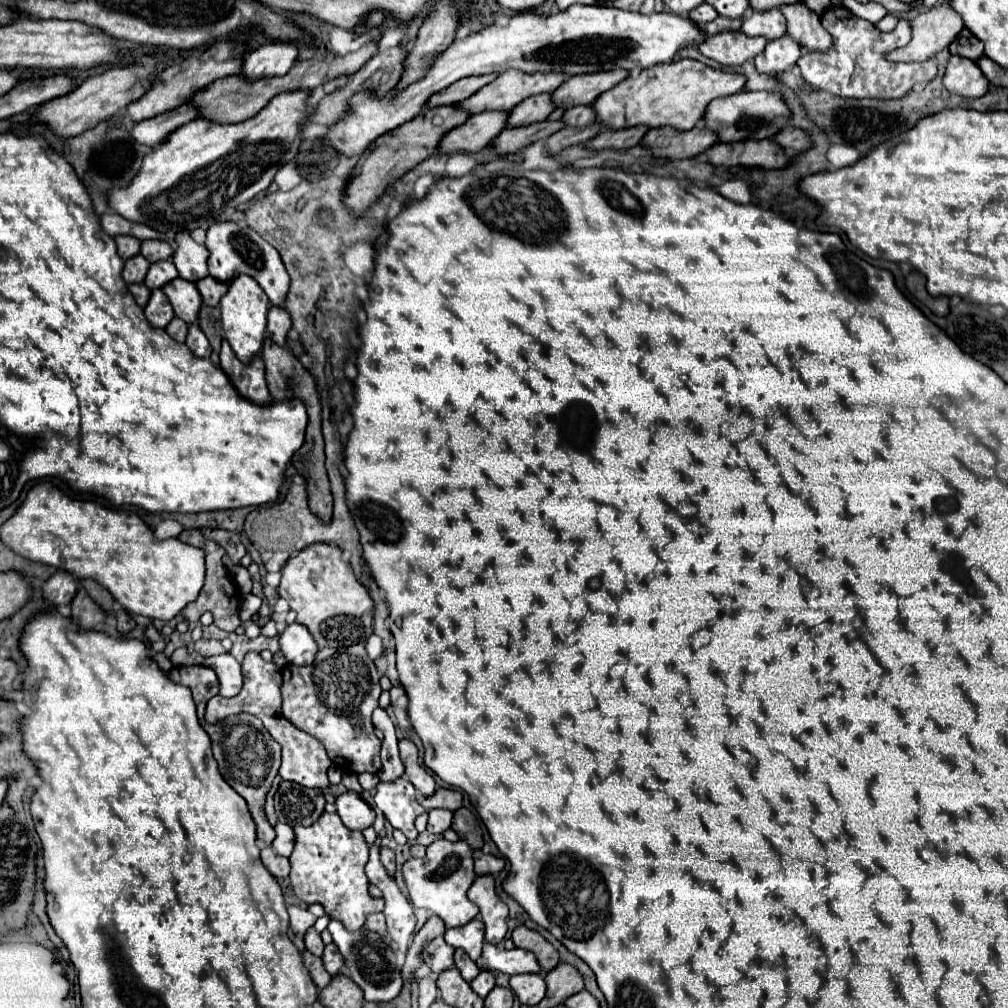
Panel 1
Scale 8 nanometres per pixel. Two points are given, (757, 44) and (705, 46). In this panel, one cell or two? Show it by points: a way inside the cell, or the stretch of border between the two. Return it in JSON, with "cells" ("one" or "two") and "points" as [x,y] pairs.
{"cells":"one","points":[[755,47],[729,61]]}

